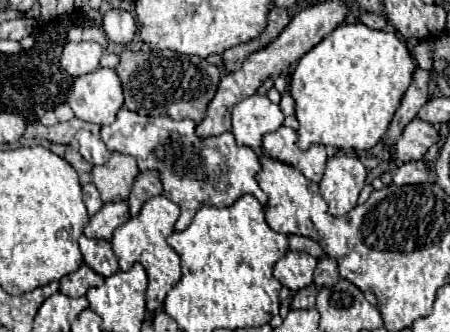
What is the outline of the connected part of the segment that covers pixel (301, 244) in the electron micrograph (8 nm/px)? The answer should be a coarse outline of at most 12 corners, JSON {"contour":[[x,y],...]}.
{"contour":[[289,236],[289,250],[323,258],[323,248],[305,236]]}

